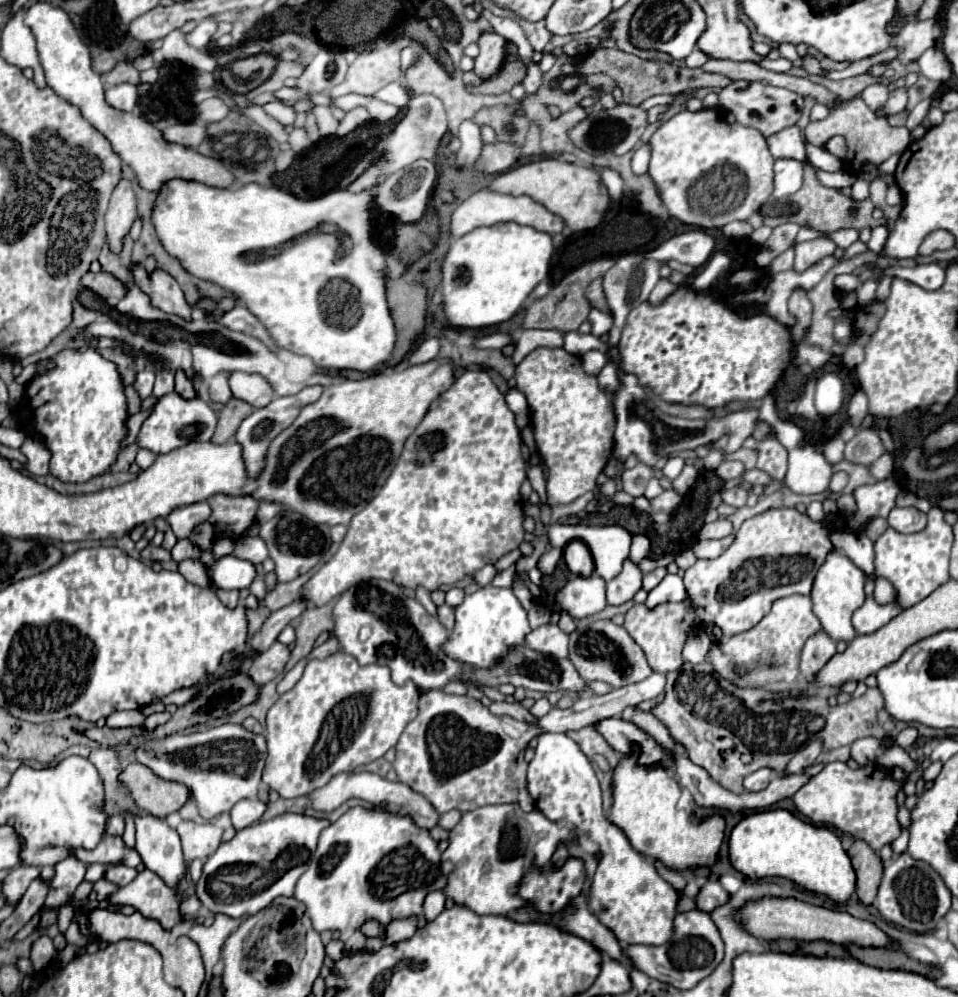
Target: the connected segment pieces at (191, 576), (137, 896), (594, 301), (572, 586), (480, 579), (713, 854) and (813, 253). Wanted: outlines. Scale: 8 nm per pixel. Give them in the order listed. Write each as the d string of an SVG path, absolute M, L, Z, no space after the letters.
M183 560L179 562L179 572L185 576L185 580L197 584L197 586L203 586L203 588L211 588L211 582L209 582L209 574L205 570L205 566L197 560Z
M141 870L133 882L123 886L117 894L109 896L113 904L131 904L147 918L155 918L161 922L163 928L171 930L175 924L183 920L181 916L181 896L177 886L167 886L167 882L151 872Z
M601 278L595 280L595 282L589 286L589 290L587 290L587 298L589 298L591 306L601 308L601 310L609 310L607 302L605 302L605 296L603 296L603 288L601 288Z
M591 574L589 578L577 576L561 590L561 608L575 620L599 614L605 606L605 582L599 574Z
M485 566L485 568L481 568L473 578L475 578L475 582L479 584L479 586L487 586L487 584L491 584L491 580L495 578L495 574L497 574L497 570L495 570L495 566Z
M637 754L631 758L623 758L619 762L619 766L615 768L615 780L613 780L613 808L609 814L609 820L619 826L627 840L631 842L631 846L649 856L655 858L659 862L663 862L667 868L675 868L675 870L687 870L687 868L695 868L695 866L713 866L719 860L721 854L721 844L725 838L725 818L705 818L701 822L691 822L687 818L685 810L677 810L677 802L681 796L681 788L679 784L673 780L673 774L667 772L665 768L661 768L659 764L653 770L647 770L645 766L637 764Z
M821 238L795 244L795 272L803 272L815 262L823 260L825 256L831 256L835 248L837 248L835 242L821 240Z

